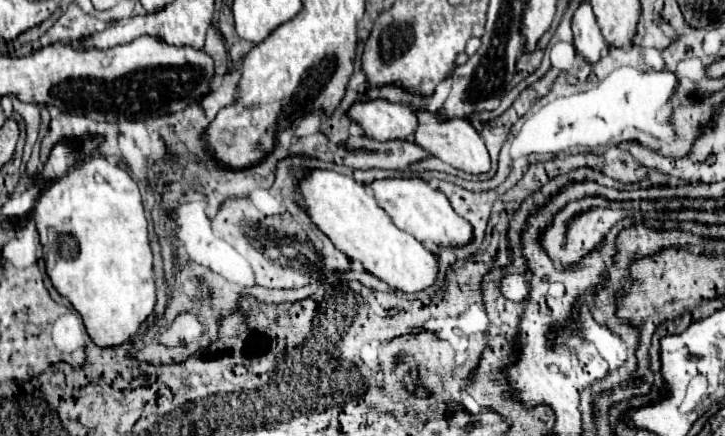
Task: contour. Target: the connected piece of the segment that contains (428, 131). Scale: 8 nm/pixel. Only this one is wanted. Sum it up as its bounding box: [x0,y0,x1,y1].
[415,109,491,175]

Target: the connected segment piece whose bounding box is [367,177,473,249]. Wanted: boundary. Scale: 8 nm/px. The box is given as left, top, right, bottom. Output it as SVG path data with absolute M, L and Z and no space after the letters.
M419 177L375 179L367 185L369 185L369 189L373 189L373 197L377 197L377 205L381 205L381 209L385 209L385 213L389 213L391 221L399 229L411 233L427 249L435 249L439 245L463 245L473 237L471 225L453 211L451 203L443 195L443 191L433 189L427 181L423 181Z

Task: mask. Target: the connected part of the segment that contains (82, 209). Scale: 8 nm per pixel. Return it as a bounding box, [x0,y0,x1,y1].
[33,141,157,347]

